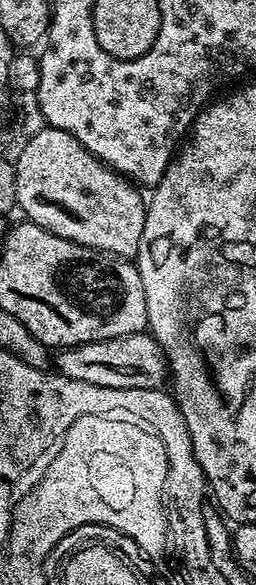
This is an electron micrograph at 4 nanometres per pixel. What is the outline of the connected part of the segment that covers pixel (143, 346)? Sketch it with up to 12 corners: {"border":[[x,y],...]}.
{"border":[[149,331],[70,345],[60,376],[159,389],[171,373]]}

